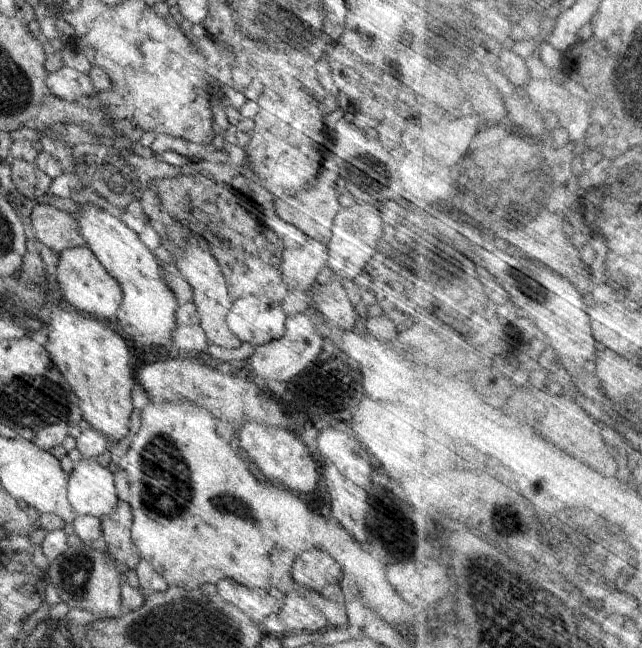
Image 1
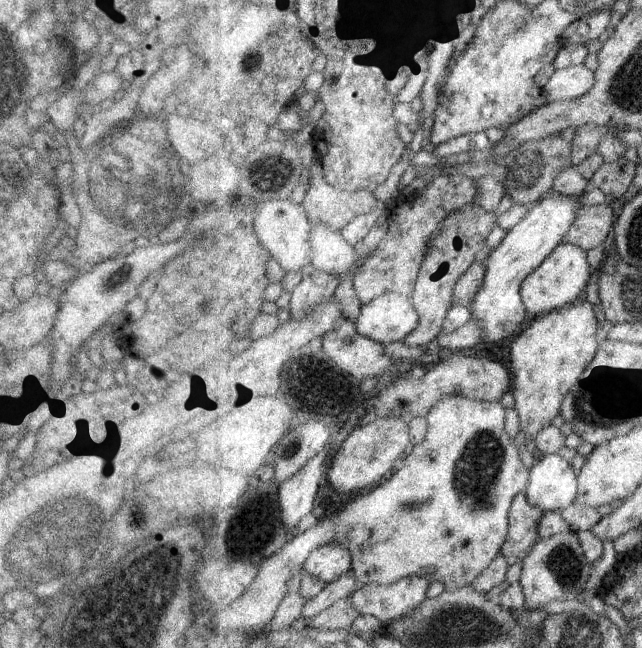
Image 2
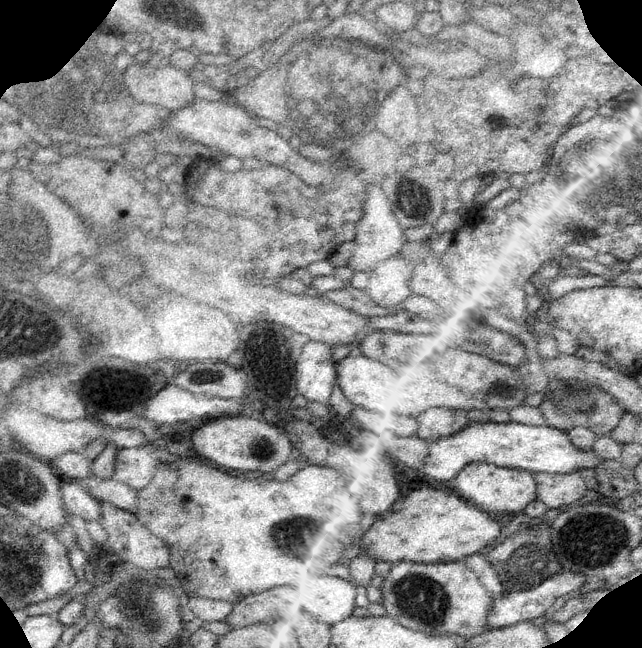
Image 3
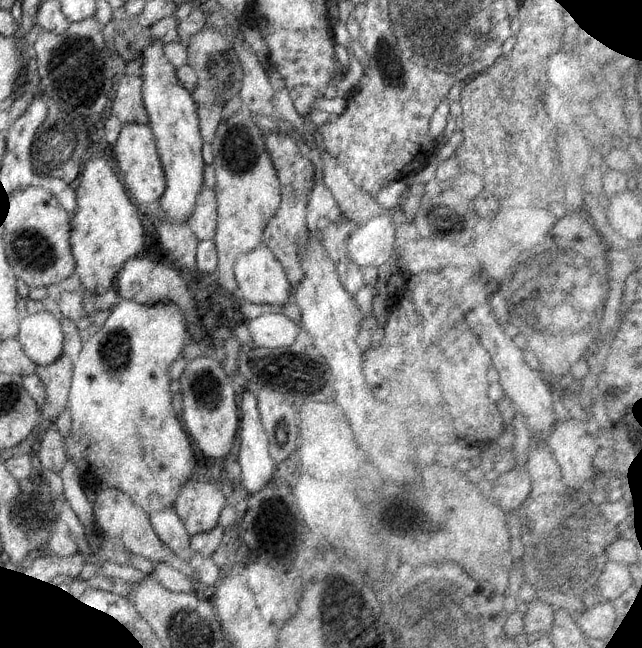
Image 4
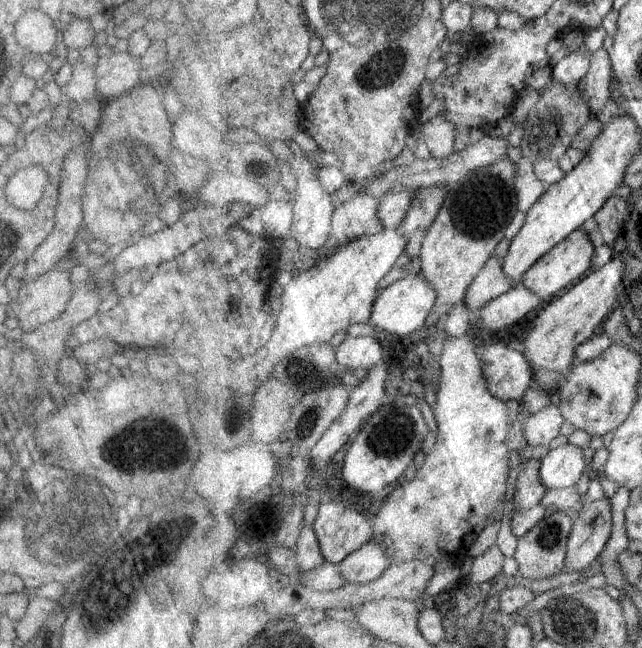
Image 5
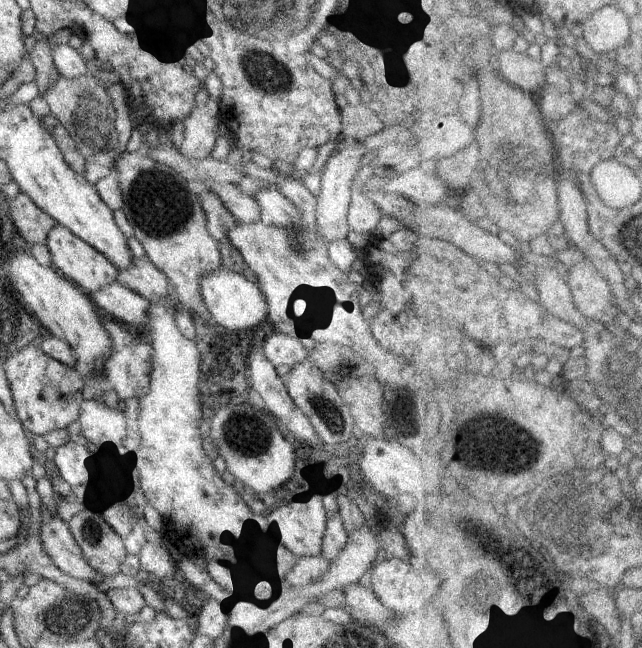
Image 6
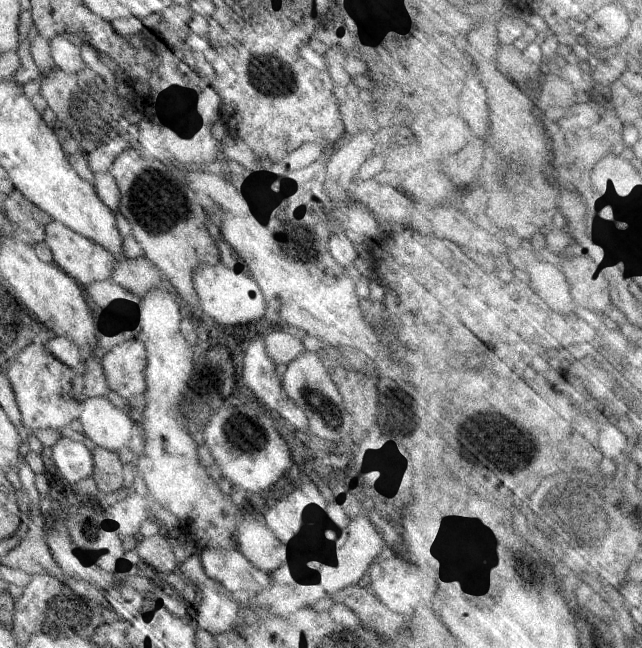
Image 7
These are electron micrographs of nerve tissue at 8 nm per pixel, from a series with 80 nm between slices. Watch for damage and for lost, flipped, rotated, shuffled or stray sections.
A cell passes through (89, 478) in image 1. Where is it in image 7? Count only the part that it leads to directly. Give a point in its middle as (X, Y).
(73, 460)

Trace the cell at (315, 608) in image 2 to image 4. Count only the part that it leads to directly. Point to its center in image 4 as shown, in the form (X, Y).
(167, 527)

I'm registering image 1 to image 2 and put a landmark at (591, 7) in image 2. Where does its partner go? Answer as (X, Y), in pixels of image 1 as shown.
(50, 7)

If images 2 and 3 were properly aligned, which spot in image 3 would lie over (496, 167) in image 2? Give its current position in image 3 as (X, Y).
(553, 375)

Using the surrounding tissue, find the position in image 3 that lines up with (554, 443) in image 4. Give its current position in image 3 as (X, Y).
(180, 105)

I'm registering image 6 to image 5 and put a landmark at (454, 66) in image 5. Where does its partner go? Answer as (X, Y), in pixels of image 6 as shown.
(187, 66)

